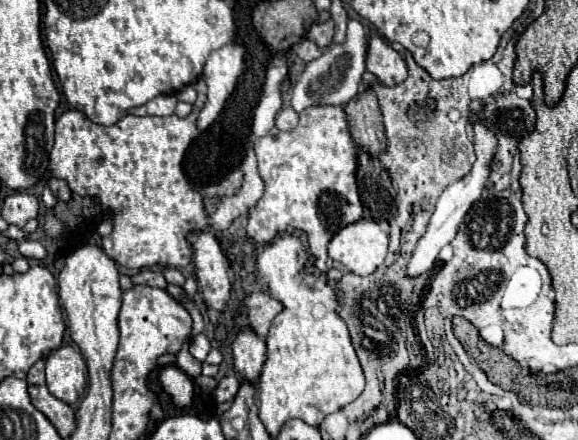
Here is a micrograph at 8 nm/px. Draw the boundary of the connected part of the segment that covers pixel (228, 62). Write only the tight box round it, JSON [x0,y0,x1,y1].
[197,41,247,131]

